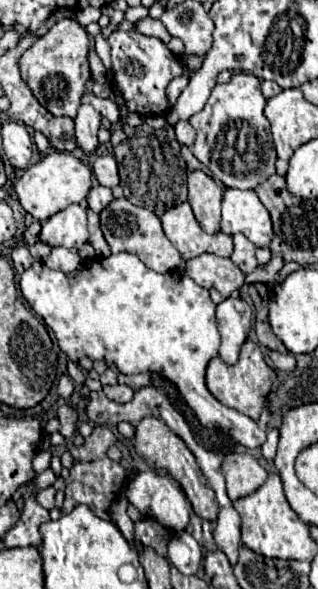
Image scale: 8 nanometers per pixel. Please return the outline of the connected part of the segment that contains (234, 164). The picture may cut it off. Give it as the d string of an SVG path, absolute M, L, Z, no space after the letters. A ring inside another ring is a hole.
M234 72L230 82L214 86L204 110L200 110L200 114L194 114L190 118L190 124L196 128L196 142L190 146L192 154L204 166L210 168L210 172L216 180L220 180L228 188L256 188L270 174L276 172L276 168L274 168L276 150L272 146L270 124L262 112L264 104L266 104L266 98L260 92L260 80L248 72Z

